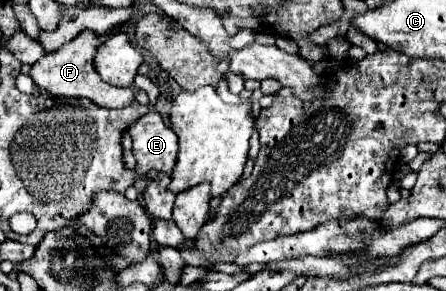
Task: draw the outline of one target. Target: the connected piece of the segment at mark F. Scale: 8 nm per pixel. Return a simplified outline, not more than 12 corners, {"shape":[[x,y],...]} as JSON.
{"shape":[[83,30],[31,68],[55,96],[127,108],[137,90],[103,82],[93,58],[105,36]]}

